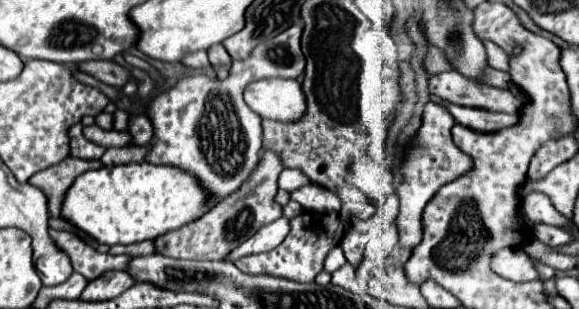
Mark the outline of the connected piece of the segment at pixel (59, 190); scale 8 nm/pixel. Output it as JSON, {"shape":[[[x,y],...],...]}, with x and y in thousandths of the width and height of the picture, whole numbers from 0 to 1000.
{"shape":[[[138,515],[104,521],[100,534],[90,534],[62,560],[62,573],[52,579],[52,599],[73,612],[83,631],[83,683],[90,702],[100,702],[107,683],[111,625],[121,612],[128,579],[145,553],[169,540],[176,540],[176,521],[138,521]]]}

